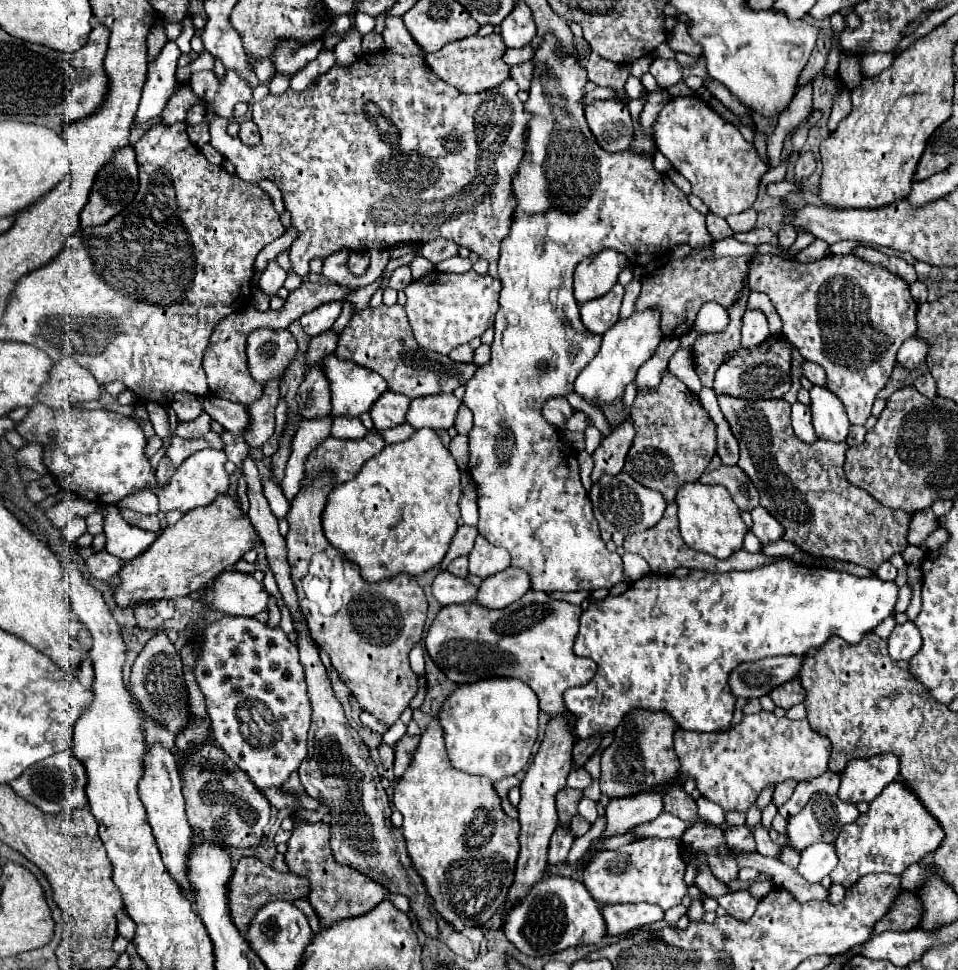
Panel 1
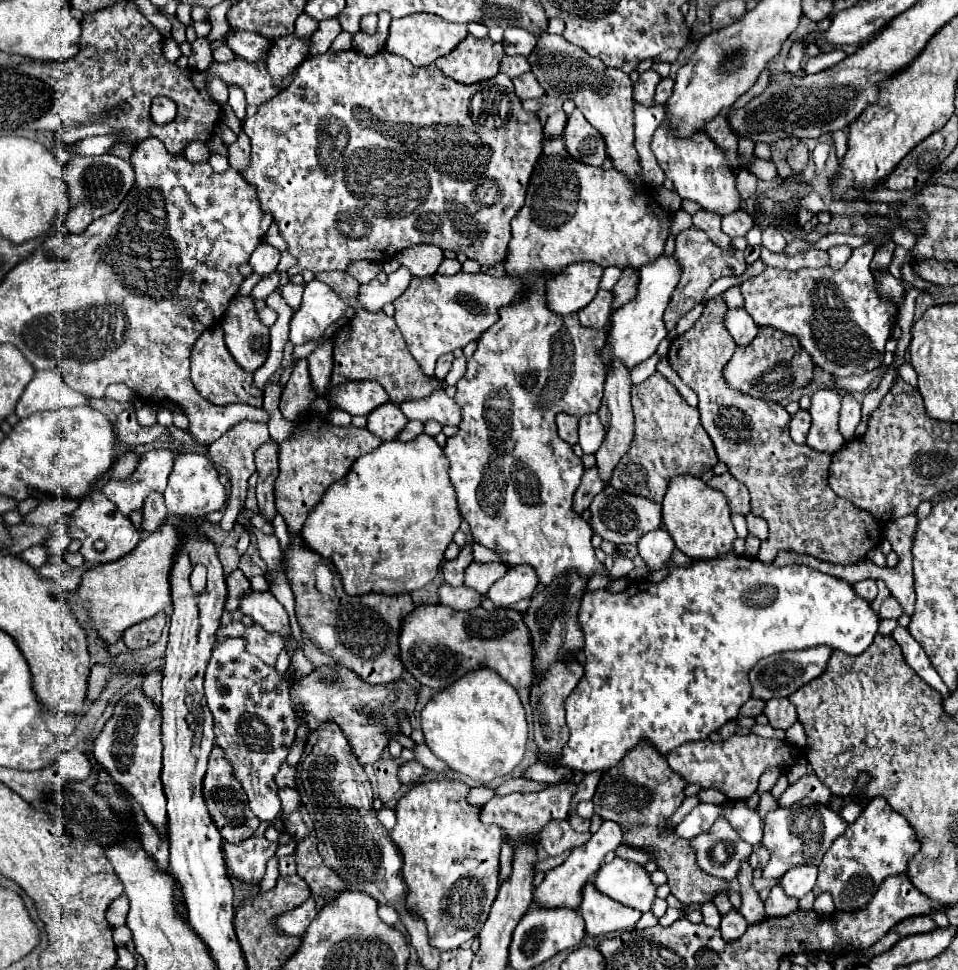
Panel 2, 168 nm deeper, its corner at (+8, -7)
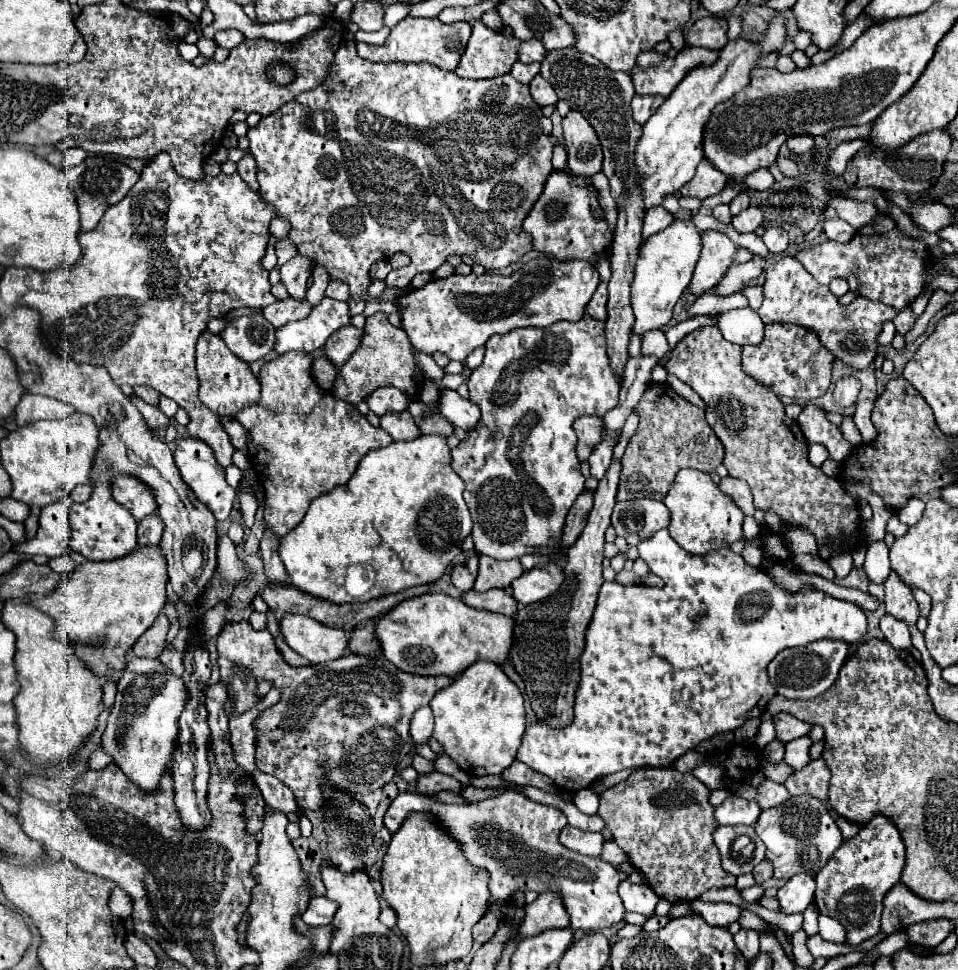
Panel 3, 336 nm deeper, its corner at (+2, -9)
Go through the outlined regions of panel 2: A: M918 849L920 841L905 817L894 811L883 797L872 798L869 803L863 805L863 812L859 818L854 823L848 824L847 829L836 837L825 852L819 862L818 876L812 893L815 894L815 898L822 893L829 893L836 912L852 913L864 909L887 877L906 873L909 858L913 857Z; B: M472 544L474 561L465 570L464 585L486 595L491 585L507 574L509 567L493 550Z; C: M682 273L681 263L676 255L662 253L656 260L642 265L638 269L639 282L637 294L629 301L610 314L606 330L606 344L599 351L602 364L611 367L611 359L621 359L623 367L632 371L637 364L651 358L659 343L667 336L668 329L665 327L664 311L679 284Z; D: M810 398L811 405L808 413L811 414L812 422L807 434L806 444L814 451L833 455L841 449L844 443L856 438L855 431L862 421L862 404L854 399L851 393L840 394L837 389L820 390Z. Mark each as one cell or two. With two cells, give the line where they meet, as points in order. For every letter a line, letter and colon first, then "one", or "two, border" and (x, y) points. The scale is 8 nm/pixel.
A: one
B: two, border (474, 560), (489, 561), (503, 561)
C: one
D: two, border (842, 394), (837, 427), (845, 442)

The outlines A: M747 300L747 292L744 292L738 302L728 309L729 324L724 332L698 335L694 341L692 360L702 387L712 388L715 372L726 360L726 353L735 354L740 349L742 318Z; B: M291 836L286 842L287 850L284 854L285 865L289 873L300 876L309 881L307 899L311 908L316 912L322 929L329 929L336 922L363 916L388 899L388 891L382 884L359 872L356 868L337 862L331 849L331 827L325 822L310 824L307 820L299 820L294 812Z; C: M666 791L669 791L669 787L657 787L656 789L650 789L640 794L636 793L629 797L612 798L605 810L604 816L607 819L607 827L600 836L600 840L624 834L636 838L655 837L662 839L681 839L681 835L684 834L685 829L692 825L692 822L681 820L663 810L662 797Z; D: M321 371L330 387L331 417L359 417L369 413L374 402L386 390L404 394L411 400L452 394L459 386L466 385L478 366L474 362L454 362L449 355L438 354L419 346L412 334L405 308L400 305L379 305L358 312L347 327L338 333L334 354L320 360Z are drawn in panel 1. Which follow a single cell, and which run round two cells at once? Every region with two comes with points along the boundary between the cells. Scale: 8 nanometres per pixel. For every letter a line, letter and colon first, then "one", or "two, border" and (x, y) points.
A: one
B: one
C: two, border (663, 810), (652, 820), (633, 825), (626, 833)
D: two, border (334, 354), (376, 371), (383, 378), (388, 388)

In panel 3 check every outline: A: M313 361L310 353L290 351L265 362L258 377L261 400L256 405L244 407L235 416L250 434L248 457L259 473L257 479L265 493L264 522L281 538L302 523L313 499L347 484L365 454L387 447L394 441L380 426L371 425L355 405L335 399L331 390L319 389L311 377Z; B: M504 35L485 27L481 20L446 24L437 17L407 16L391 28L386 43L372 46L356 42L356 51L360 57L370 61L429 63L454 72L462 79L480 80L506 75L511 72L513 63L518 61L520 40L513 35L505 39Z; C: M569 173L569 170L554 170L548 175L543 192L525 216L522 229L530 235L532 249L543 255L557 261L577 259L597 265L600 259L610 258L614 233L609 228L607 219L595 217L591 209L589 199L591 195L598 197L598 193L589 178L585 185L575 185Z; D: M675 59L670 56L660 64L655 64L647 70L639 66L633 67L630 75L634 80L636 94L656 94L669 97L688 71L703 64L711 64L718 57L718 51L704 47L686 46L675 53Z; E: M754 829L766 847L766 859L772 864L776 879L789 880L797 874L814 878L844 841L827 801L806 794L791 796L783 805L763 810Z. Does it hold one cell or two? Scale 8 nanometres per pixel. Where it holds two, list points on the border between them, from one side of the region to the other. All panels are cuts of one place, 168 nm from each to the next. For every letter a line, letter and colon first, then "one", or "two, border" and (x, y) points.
A: one
B: two, border (471, 23), (469, 38), (460, 59), (453, 69), (454, 71)
C: one
D: one
E: one

